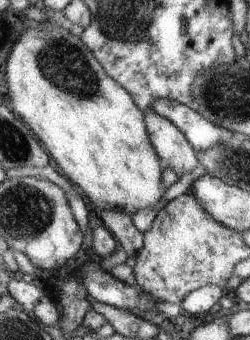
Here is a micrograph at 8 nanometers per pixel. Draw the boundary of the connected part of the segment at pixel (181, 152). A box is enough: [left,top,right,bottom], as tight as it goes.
[144,110,198,177]

